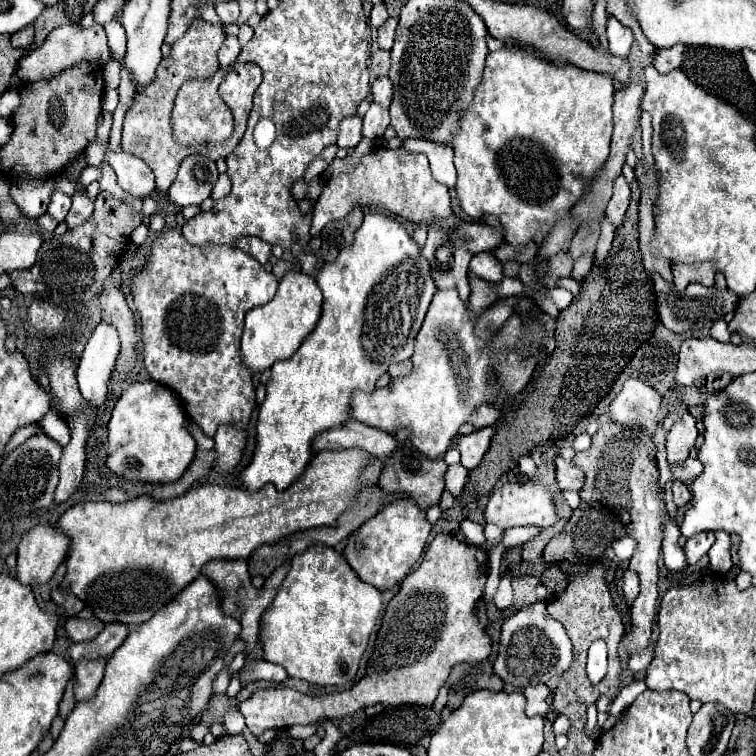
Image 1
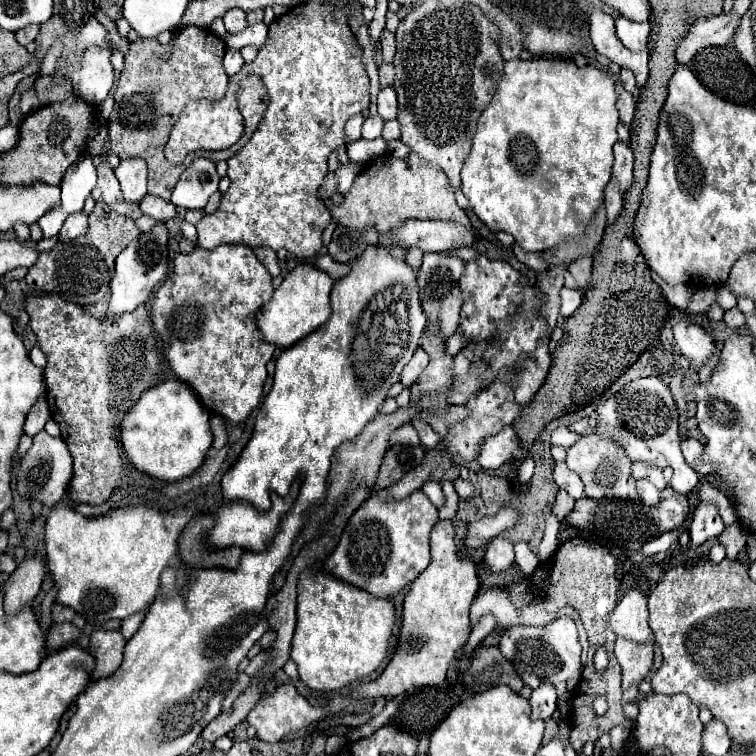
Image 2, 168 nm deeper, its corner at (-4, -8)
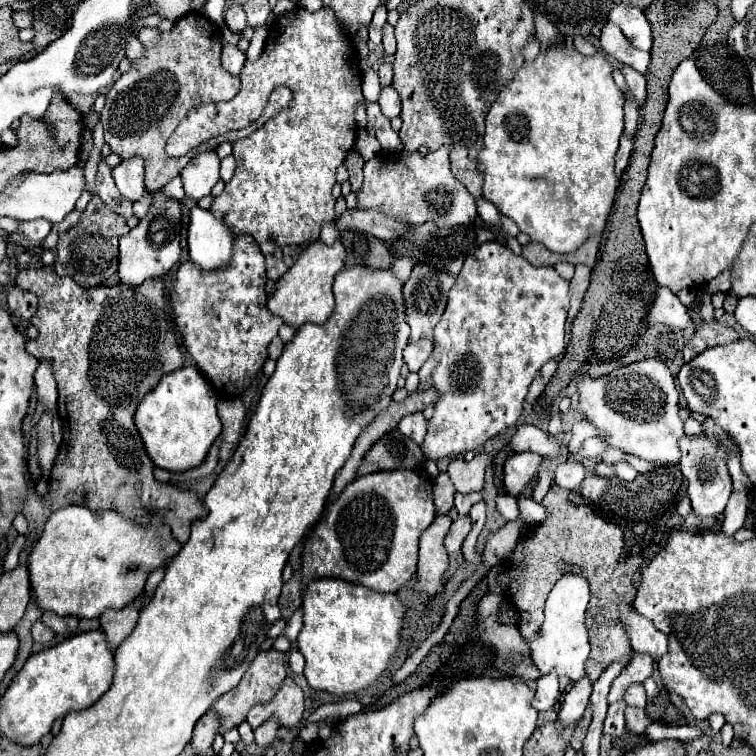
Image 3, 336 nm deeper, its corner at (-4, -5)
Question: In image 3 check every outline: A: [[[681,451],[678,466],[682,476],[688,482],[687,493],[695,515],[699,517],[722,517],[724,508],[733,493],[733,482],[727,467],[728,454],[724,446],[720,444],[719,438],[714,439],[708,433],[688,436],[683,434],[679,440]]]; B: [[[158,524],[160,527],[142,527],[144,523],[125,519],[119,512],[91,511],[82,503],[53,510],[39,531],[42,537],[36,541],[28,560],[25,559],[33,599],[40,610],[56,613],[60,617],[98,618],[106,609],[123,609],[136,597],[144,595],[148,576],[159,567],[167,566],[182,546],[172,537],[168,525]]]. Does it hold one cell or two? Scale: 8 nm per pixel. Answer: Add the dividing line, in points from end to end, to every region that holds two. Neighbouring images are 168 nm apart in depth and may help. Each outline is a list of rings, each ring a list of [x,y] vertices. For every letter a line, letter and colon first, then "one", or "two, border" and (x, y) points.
A: one
B: one

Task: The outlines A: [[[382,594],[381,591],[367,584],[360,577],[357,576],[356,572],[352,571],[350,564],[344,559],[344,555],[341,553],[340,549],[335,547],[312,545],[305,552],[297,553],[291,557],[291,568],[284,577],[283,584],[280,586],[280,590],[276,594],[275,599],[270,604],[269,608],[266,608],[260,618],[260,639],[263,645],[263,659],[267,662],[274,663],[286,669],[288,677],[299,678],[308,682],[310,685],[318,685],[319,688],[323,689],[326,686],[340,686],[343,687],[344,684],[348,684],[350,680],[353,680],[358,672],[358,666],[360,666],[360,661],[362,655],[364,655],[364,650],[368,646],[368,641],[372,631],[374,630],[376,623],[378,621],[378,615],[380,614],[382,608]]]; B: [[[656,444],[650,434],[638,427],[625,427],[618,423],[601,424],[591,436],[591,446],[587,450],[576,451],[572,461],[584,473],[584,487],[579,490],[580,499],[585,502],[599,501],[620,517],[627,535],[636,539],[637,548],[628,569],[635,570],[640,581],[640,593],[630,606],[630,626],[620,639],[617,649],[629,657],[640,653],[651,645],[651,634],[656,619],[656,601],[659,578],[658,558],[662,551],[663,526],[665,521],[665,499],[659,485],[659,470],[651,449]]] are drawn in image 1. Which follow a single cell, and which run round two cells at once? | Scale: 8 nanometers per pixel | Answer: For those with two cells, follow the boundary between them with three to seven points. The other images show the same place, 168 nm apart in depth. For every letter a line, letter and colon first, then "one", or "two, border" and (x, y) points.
A: one
B: one

